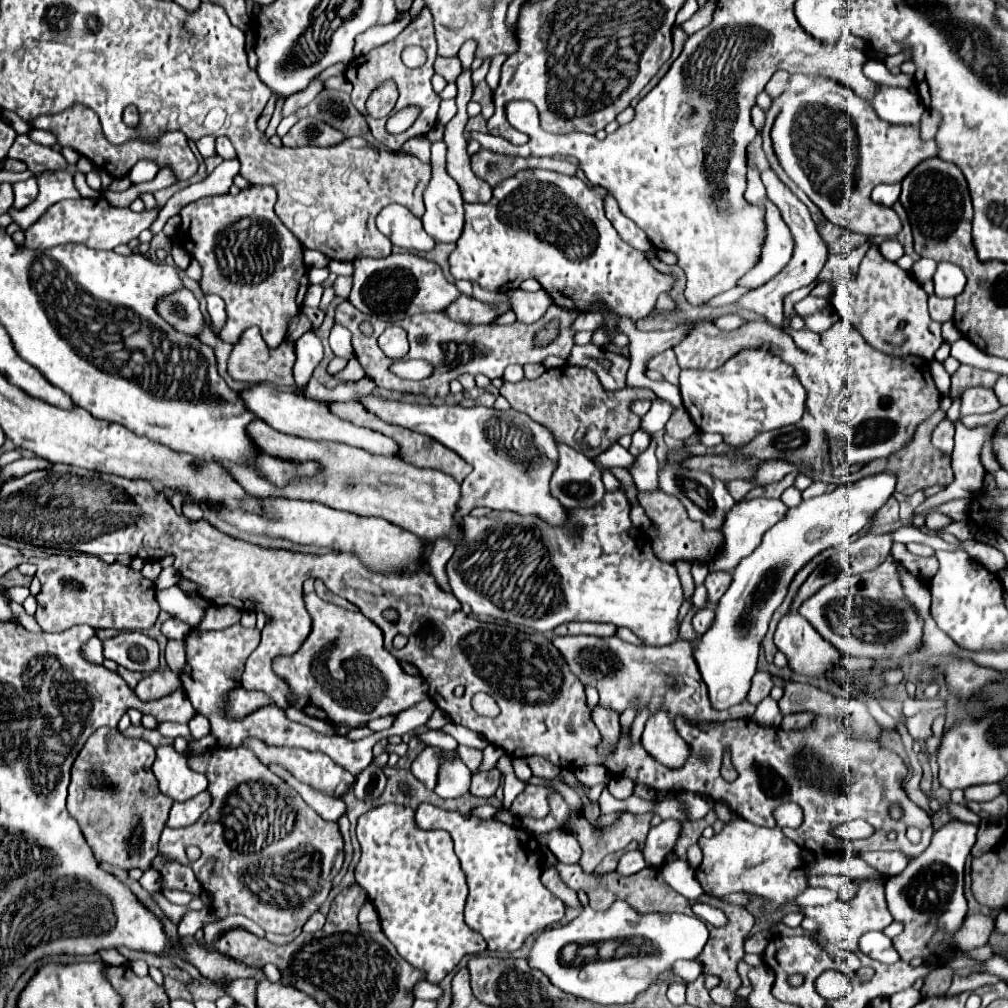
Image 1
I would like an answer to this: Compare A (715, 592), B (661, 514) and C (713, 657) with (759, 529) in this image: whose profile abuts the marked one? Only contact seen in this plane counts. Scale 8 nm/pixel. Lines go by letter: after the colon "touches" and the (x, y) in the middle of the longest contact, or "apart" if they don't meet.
A: touches (721, 570)
B: touches (723, 542)
C: touches (761, 540)

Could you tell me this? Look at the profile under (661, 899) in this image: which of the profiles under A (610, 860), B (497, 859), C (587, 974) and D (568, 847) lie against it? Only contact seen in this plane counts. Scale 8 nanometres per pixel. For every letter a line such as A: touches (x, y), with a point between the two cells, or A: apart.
A: touches (604, 872)
B: touches (543, 859)
C: touches (639, 910)
D: touches (561, 862)

